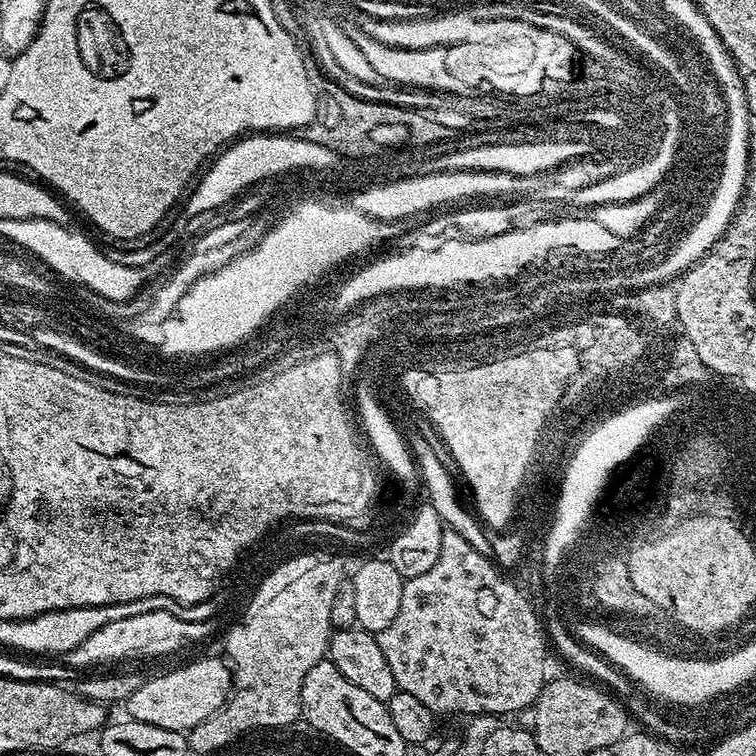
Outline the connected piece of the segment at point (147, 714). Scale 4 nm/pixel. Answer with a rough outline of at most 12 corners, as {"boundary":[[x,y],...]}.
{"boundary":[[204,656],[145,679],[127,715],[187,733],[234,687],[229,665]]}

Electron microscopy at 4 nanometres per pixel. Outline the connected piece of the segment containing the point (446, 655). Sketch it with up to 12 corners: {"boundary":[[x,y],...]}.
{"boundary":[[444,533],[375,637],[397,689],[504,718],[546,683],[541,619]]}

